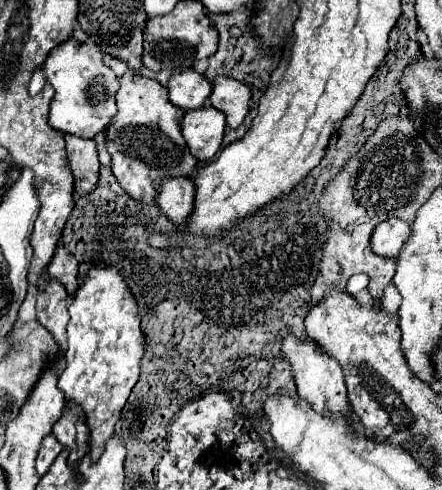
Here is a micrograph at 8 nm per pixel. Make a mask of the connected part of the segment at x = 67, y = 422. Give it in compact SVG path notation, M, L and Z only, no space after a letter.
M66 405L62 417L56 421L56 425L52 427L52 433L56 435L56 439L70 451L70 465L78 463L84 453L86 453L86 439L88 439L88 427L86 427L86 419L84 419L84 411L78 405Z

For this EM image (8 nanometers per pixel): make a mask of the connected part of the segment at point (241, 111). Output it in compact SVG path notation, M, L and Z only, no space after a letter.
M226 75L216 77L216 81L212 81L212 95L210 95L210 103L214 109L222 111L226 115L226 123L228 127L238 127L244 117L248 115L248 103L250 103L250 87L230 79Z

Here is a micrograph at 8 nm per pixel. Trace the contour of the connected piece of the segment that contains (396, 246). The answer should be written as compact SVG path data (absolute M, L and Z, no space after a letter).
M386 219L380 223L372 237L370 237L370 247L376 255L386 257L386 259L396 259L400 249L404 247L404 241L410 237L410 225L402 219Z

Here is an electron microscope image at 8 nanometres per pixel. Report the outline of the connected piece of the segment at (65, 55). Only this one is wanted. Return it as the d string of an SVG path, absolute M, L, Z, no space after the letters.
M70 39L64 45L56 47L46 59L46 63L32 73L28 91L40 91L46 83L50 83L56 91L50 103L48 123L52 129L60 133L94 139L96 133L108 127L110 119L118 111L114 101L118 91L118 77L110 67L104 65L102 51L98 49L98 45L90 43L78 45L74 39Z

